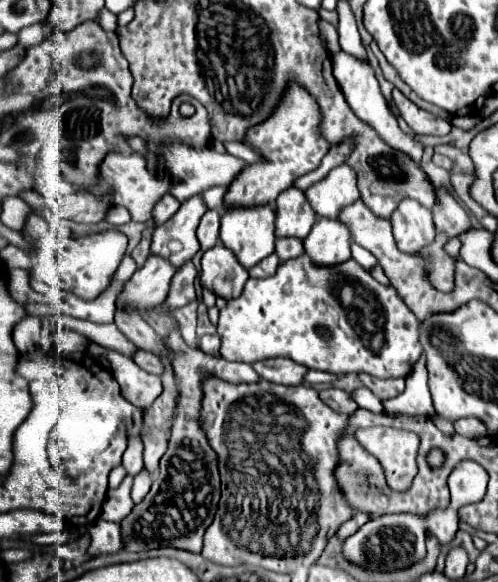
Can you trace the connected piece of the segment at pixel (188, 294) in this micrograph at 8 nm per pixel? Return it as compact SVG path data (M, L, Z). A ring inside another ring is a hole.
M186 261L186 263L176 271L176 275L174 275L172 281L170 281L168 297L166 297L166 301L164 301L168 309L184 307L184 305L188 305L190 301L196 299L196 291L194 291L196 275L198 275L198 269L196 269L194 261Z

